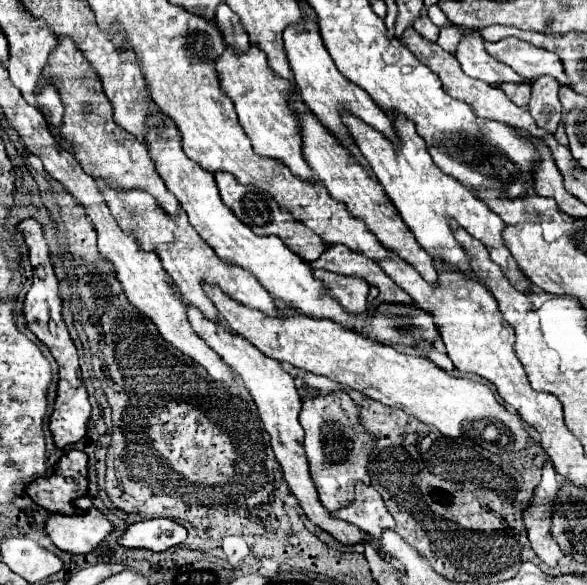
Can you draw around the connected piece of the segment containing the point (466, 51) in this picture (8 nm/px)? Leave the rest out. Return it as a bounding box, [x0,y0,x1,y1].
[454,33,522,85]

